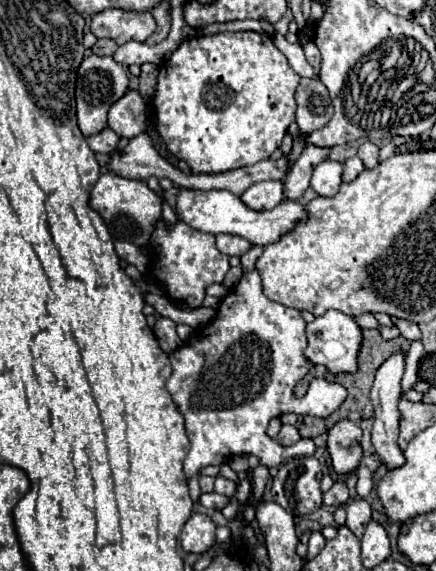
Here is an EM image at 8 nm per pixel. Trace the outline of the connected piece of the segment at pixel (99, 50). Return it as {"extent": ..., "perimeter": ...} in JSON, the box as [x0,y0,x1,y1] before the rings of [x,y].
{"extent":[92,38,118,56],"perimeter":[[[100,38],[94,46],[92,46],[92,52],[98,54],[98,56],[112,56],[114,50],[118,48],[118,44],[110,38]]]}

